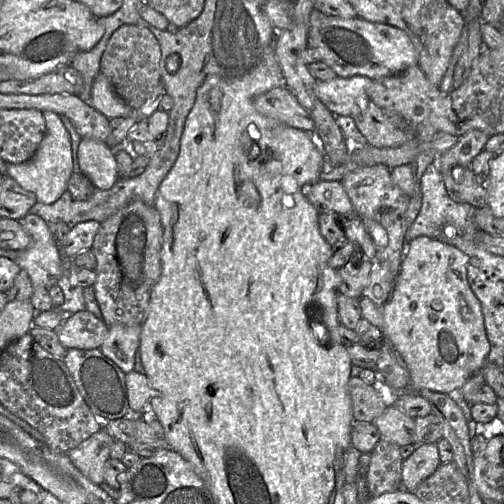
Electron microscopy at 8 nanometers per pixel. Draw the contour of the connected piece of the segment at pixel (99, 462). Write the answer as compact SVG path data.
M104 426L91 437L83 441L68 455L75 467L92 483L104 483L105 464L110 459L110 450L115 439Z

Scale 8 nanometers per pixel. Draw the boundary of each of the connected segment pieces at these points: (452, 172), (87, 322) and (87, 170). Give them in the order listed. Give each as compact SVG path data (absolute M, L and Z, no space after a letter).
M456 165L442 175L447 193L452 200L469 203L476 208L487 206L485 183L477 181L470 166Z
M84 309L69 315L57 331L60 343L68 350L100 348L108 333L102 318Z
M81 138L78 146L78 163L80 172L95 188L109 189L118 180L114 149L105 142Z

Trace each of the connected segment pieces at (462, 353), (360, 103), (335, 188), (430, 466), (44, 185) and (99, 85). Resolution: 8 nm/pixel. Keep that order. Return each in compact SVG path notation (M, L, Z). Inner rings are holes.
M418 236L411 240L409 244L405 242L403 244L402 261L389 300L384 305L376 305L368 297L360 297L359 307L361 309L361 318L367 320L378 329L380 329L384 339L387 339L392 343L394 348L399 352L407 365L410 375L410 384L404 390L396 390L398 396L403 394L418 395L418 391L421 389L429 389L435 392L449 394L453 390L460 389L471 375L473 375L476 371L483 369L487 363L490 344L486 334L484 316L482 313L480 301L472 291L468 282L468 261L468 255L466 255L463 251L454 245L440 241L438 239L430 238L428 236Z
M363 76L336 77L329 81L317 81L315 93L320 101L338 116L356 117L370 101L367 89L372 79Z
M317 181L308 186L305 195L319 211L336 212L339 215L352 211L351 201L340 181Z
M437 443L417 446L415 451L402 462L402 484L399 490L413 493L417 487L440 466Z
M52 111L42 113L46 123L46 134L35 154L19 164L7 163L7 173L24 189L34 193L38 202L51 204L67 190L73 172L73 160L70 136L60 115Z
M101 72L92 83L90 105L109 120L127 117L134 113L134 110L118 97L107 77Z

